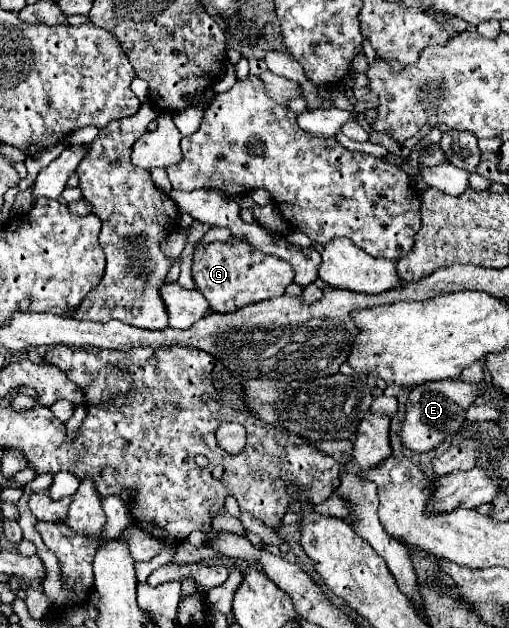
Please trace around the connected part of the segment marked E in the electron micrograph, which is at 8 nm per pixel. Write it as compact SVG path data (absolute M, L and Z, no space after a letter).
M438 380L414 386L408 404L406 420L402 424L402 442L414 452L428 452L438 446L448 434L456 432L464 424L464 412L478 398L478 386L460 380Z

